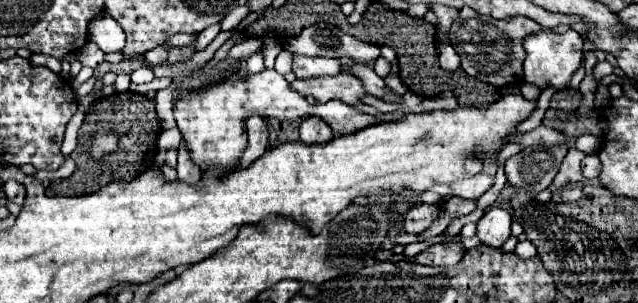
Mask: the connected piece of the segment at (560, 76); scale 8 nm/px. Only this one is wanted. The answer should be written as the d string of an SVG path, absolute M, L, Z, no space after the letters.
M538 32L532 36L524 38L524 50L526 50L526 60L524 60L524 80L530 84L536 84L540 88L554 86L554 88L566 88L570 82L572 74L580 68L582 64L582 46L584 38L578 32Z

